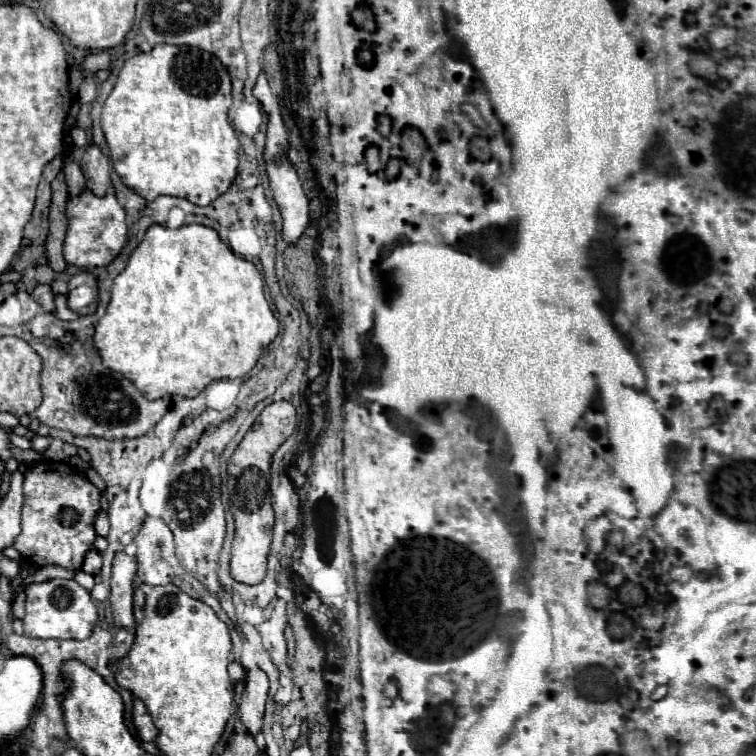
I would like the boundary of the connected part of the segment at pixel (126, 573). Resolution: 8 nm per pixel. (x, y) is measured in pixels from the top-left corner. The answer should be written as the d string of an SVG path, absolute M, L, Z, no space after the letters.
M122 551L114 555L112 561L112 579L110 579L110 609L114 615L116 627L134 627L132 615L132 595L136 583L136 557L130 557Z

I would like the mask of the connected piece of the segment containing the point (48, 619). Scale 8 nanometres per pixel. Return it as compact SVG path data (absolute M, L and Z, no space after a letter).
M52 579L44 583L26 585L26 615L24 615L24 635L40 639L86 639L90 637L98 611L86 589L82 589L74 579Z

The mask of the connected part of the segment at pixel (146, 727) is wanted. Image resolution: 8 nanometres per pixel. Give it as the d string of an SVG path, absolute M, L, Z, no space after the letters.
M134 699L132 703L132 721L134 721L134 727L138 731L138 737L142 741L154 741L156 735L158 735L158 729L154 727L144 703L140 699Z

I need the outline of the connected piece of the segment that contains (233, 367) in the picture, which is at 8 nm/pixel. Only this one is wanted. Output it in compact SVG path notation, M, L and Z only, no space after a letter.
M152 225L130 255L126 269L114 279L112 299L96 325L94 345L104 365L132 381L146 399L164 395L190 399L216 379L248 375L278 329L280 323L264 297L262 273L252 261L234 257L214 229L204 225L182 225L178 229Z

